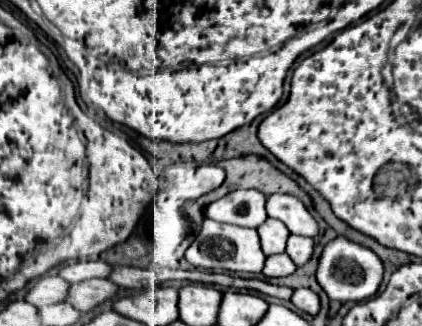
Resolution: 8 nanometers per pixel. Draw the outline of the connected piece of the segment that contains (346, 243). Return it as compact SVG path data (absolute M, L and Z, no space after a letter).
M338 236L336 240L332 240L324 246L316 278L330 300L360 302L360 300L372 298L378 292L378 288L382 284L382 274L384 274L384 266L372 250L368 250L360 244L354 244L344 236Z

